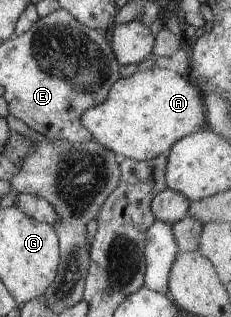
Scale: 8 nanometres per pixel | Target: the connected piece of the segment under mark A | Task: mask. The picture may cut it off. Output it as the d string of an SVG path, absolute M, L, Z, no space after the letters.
M167 68L140 70L130 77L119 78L109 90L107 99L85 110L81 121L97 141L115 155L125 155L135 161L149 161L161 153L168 153L171 146L189 134L207 128L203 94L191 78L181 77Z

